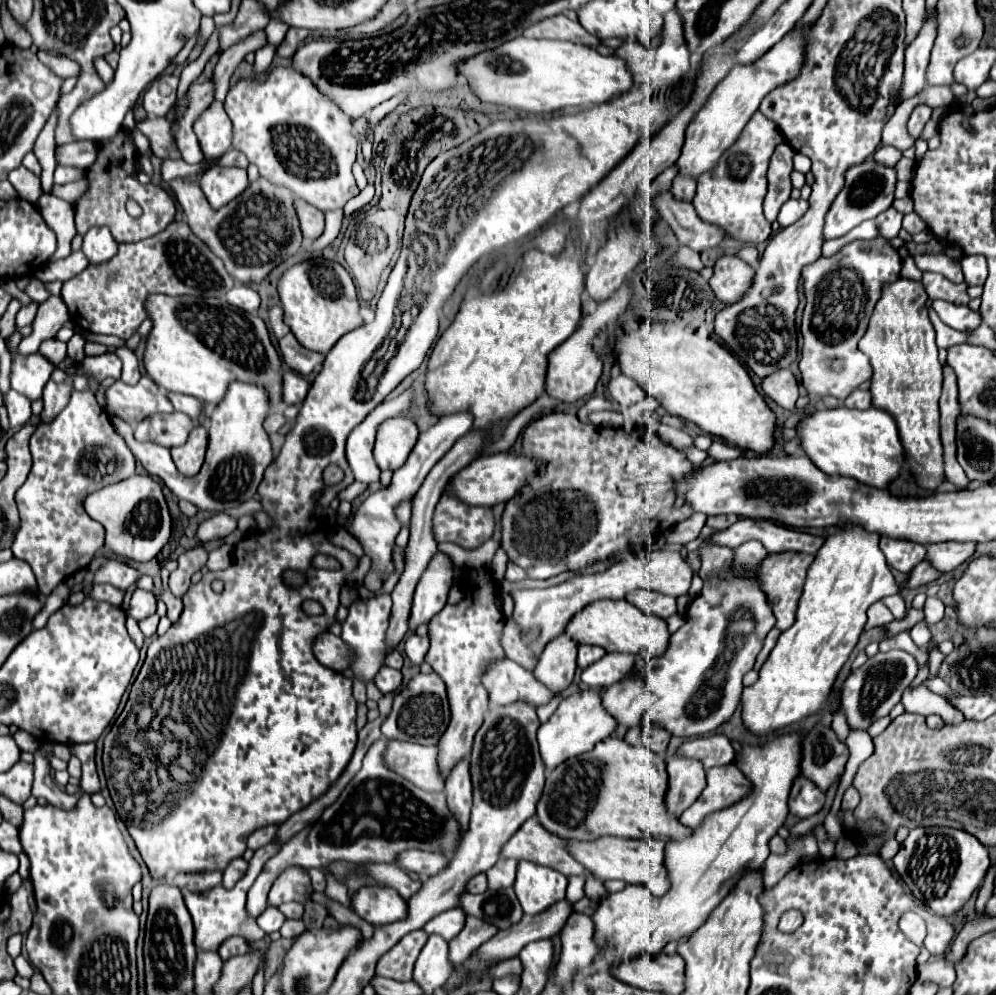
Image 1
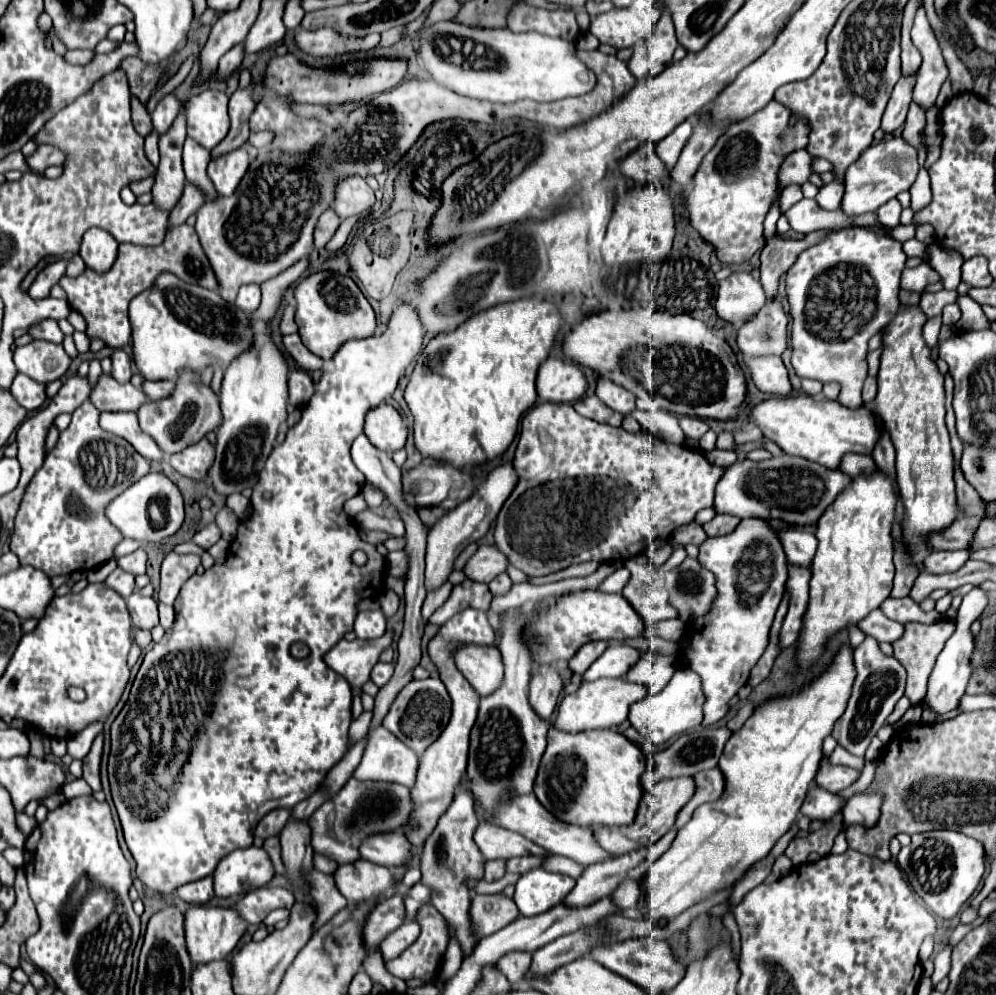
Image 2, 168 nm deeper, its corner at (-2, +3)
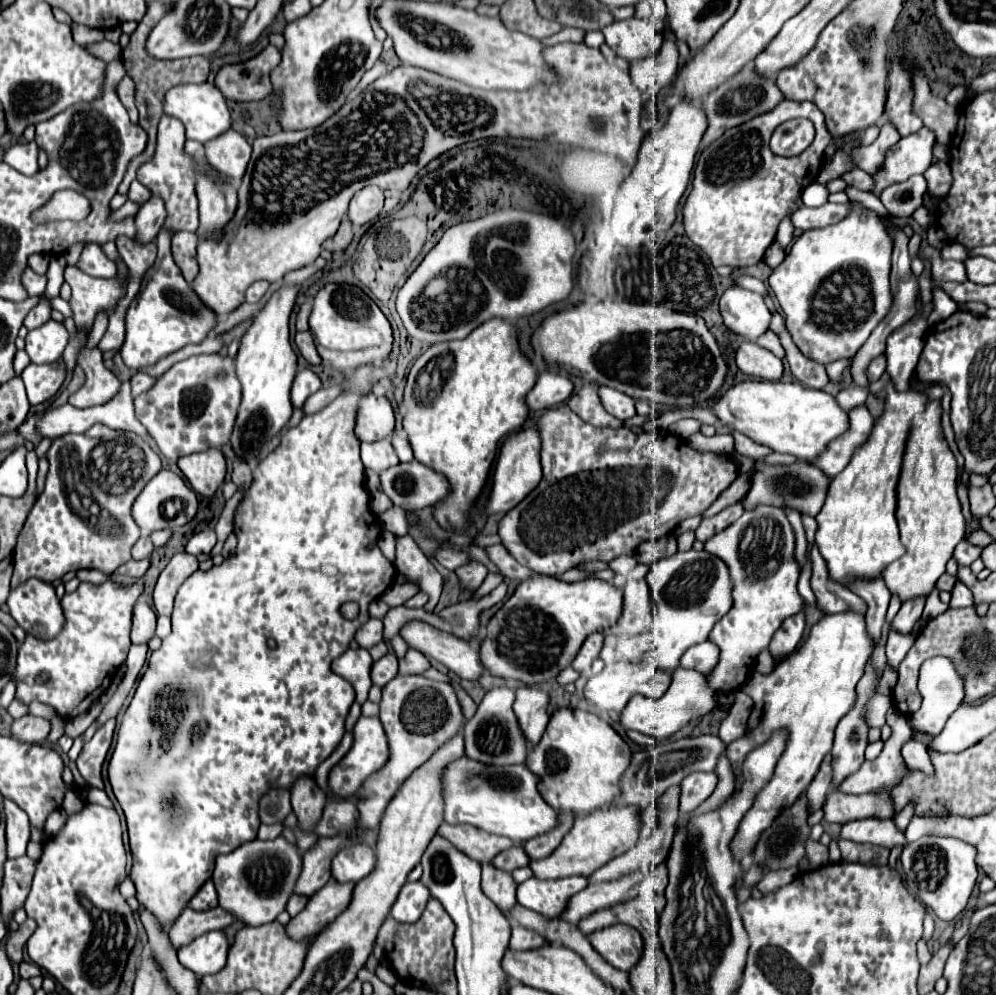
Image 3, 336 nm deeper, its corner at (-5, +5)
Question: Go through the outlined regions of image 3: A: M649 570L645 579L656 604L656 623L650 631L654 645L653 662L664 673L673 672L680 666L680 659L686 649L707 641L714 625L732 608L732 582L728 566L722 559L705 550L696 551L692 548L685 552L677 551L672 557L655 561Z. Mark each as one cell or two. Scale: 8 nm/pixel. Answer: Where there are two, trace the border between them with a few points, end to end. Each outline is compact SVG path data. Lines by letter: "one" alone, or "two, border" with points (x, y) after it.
A: one

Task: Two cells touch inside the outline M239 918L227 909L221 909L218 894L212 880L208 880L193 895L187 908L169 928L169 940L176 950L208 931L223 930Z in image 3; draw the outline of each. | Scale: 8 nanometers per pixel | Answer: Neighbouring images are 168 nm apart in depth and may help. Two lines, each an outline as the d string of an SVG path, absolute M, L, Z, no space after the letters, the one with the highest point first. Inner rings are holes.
M212 880L206 881L187 903L187 907L198 911L213 909L216 906L219 906L218 894Z
M219 906L213 909L194 910L190 907L184 908L180 916L174 920L169 928L169 940L176 950L181 945L190 943L195 937L199 937L208 931L223 930L232 923L239 921L239 918L227 909Z

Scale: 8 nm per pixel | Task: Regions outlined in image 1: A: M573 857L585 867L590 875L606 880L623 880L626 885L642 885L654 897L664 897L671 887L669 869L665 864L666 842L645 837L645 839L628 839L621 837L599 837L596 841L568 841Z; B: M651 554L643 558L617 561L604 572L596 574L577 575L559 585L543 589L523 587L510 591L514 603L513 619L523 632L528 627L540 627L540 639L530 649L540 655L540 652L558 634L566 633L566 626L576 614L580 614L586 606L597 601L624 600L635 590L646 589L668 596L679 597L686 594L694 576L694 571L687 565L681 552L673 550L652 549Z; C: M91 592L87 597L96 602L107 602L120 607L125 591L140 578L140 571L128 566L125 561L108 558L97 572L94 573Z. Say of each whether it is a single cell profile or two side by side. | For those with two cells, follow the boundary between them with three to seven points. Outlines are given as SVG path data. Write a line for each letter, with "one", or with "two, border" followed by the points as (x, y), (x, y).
A: one
B: one
C: two, border (92, 582), (108, 583), (124, 591)

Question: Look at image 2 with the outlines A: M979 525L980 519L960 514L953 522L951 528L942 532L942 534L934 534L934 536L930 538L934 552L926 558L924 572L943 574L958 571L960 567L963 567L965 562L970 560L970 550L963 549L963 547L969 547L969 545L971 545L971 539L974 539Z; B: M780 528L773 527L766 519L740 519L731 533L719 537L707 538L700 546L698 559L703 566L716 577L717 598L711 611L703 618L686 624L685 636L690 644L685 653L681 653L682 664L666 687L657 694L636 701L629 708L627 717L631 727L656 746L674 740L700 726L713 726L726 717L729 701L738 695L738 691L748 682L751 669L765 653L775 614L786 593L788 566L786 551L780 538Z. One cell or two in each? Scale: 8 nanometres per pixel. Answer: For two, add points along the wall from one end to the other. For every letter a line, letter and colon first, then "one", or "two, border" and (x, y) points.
A: two, border (962, 549), (948, 549), (934, 550)
B: two, border (683, 663), (692, 669), (701, 680), (701, 687), (705, 698), (702, 706), (702, 725)

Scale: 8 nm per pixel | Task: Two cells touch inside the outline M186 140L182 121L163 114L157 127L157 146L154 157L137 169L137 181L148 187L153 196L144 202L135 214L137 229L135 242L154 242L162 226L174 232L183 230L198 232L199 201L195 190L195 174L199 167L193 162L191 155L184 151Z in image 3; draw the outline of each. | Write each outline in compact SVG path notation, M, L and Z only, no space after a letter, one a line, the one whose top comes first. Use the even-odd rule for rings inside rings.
M163 114L157 127L154 157L137 169L137 181L148 187L153 196L162 197L167 212L164 226L174 232L198 232L199 226L199 201L195 190L195 174L199 167L193 162L191 155L184 151L186 140L182 121Z
M152 196L141 205L140 210L135 214L135 226L137 238L135 242L150 243L164 226L167 212L162 197Z

